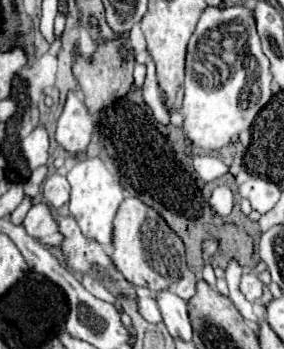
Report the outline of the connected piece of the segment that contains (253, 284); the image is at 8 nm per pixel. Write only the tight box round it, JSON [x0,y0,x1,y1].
[240,273,262,301]

